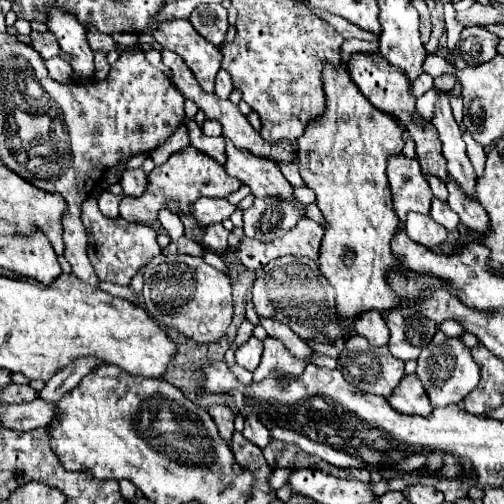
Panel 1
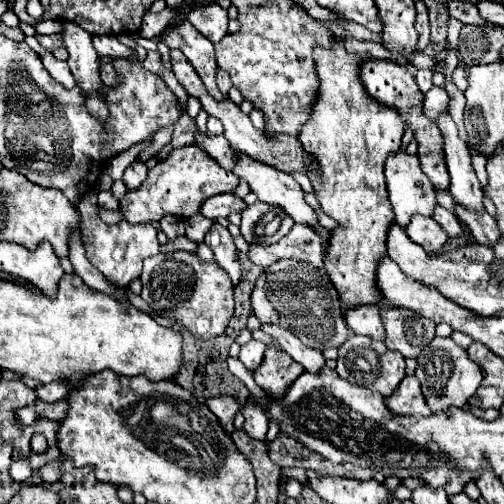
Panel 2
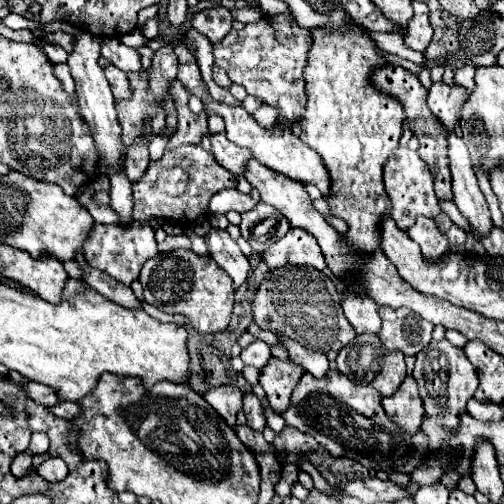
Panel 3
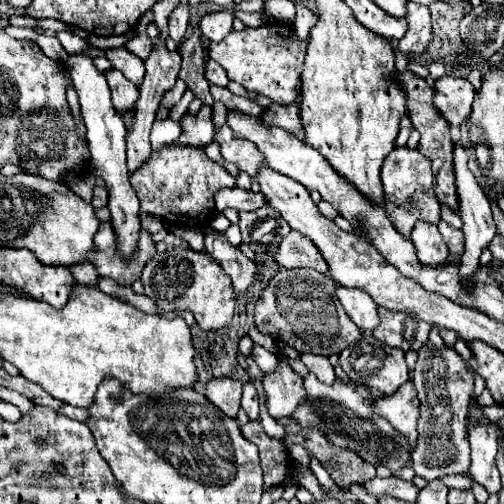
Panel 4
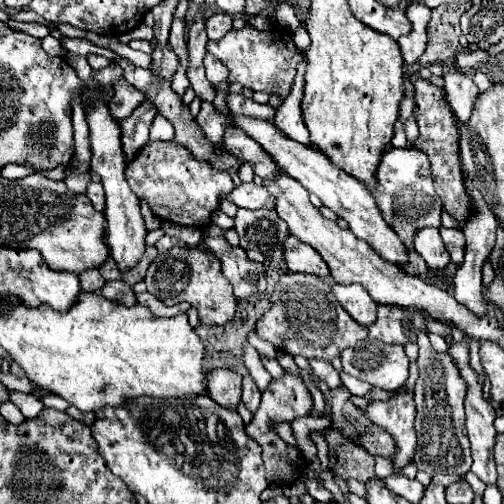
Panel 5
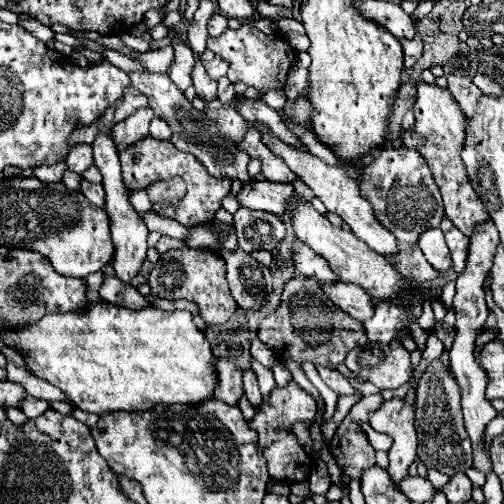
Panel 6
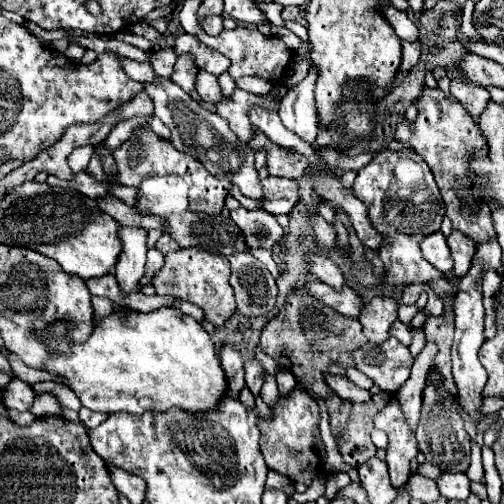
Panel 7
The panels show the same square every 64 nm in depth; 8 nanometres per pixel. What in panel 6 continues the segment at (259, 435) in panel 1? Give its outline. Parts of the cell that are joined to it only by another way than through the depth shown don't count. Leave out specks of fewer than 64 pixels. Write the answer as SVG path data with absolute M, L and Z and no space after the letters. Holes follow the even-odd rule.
M252 370L244 372L244 396L248 398L248 402L254 408L258 408L262 404L262 394L258 390L258 380L256 380L256 374Z

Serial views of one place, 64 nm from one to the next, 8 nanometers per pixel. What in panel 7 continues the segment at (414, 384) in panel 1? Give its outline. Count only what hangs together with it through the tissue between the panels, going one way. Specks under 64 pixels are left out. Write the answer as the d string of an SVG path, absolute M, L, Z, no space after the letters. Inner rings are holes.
M392 398L374 418L374 428L384 430L390 438L386 448L386 464L394 486L402 486L410 478L410 462L418 454L414 430L408 426L396 398Z

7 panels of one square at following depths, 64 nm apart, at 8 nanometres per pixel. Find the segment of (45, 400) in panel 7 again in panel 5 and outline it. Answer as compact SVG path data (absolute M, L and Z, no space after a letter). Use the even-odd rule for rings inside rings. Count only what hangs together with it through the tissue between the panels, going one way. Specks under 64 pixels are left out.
M12 392L8 396L12 400L12 404L16 404L20 408L20 412L26 418L34 418L40 414L40 410L44 408L44 404L40 404L40 400L34 400L30 394L22 394L22 392Z

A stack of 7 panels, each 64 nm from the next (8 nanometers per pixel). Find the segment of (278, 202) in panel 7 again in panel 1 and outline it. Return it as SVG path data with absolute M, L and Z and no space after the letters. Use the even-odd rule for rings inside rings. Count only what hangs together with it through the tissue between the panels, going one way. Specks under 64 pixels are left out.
M200 198L190 208L190 216L198 222L198 226L208 226L214 222L222 222L230 218L230 214L236 210L228 200L224 198Z

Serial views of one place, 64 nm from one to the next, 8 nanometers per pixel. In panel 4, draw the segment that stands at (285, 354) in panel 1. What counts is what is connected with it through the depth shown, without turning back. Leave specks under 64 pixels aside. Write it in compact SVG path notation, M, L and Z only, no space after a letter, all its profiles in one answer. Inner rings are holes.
M280 362L276 372L266 372L262 378L262 386L266 392L266 406L270 416L288 418L298 404L304 402L304 386L302 376L296 374L290 364Z

